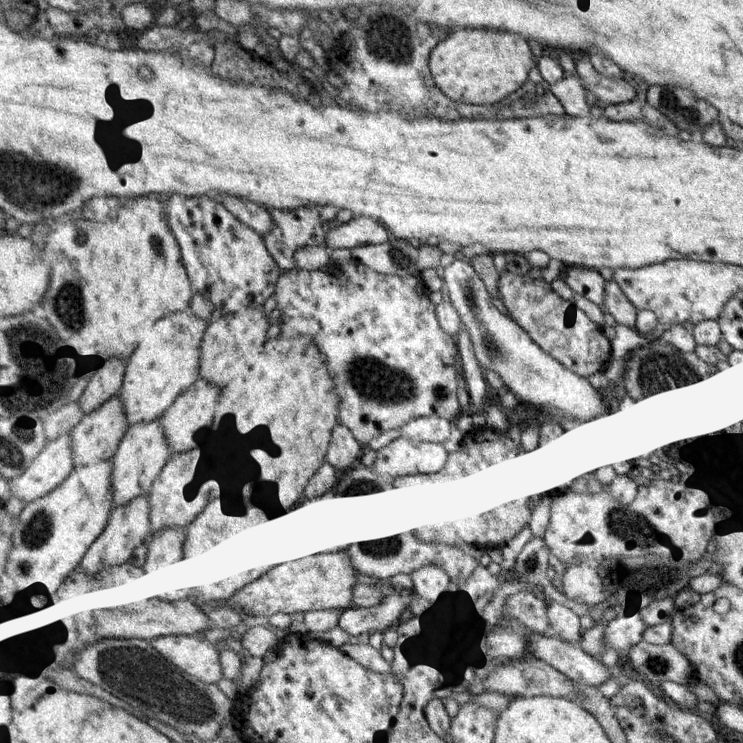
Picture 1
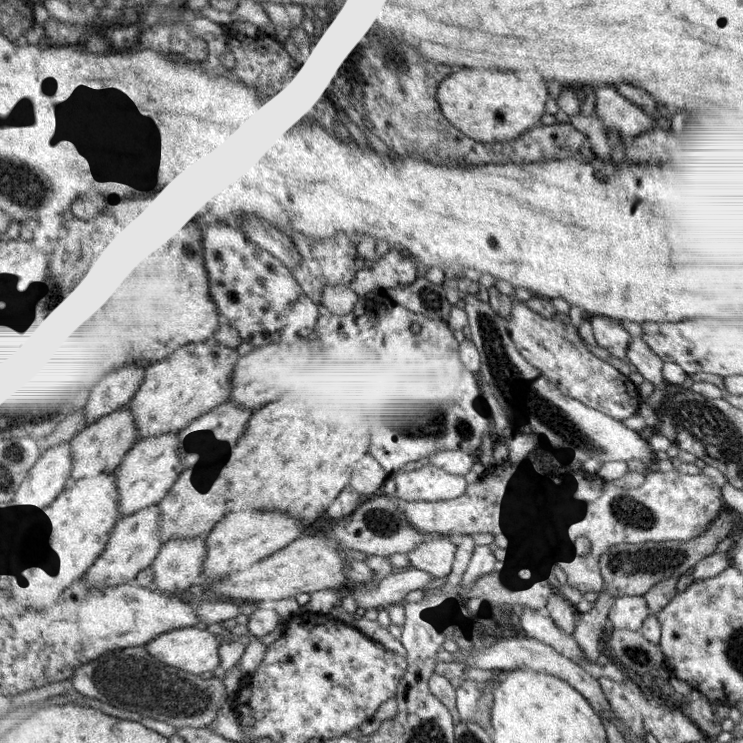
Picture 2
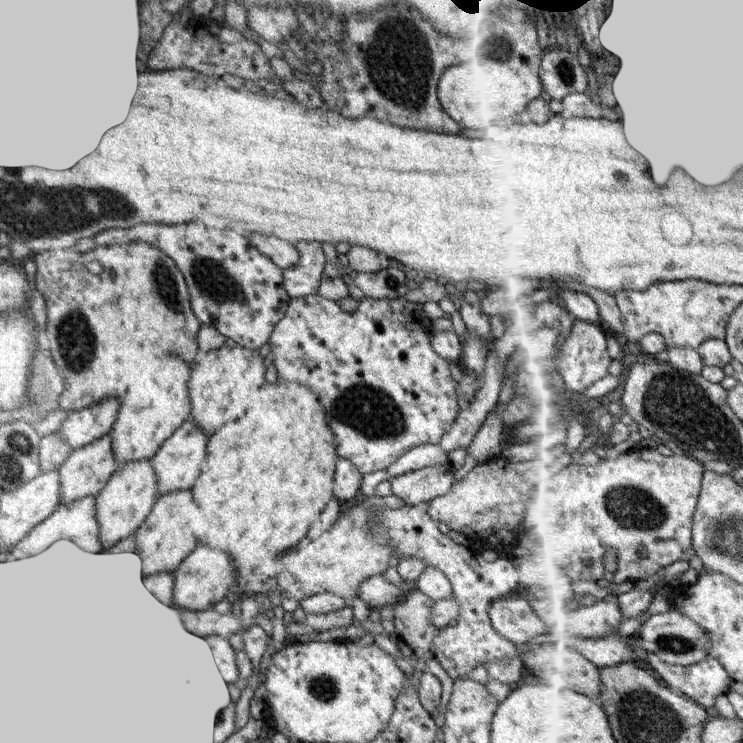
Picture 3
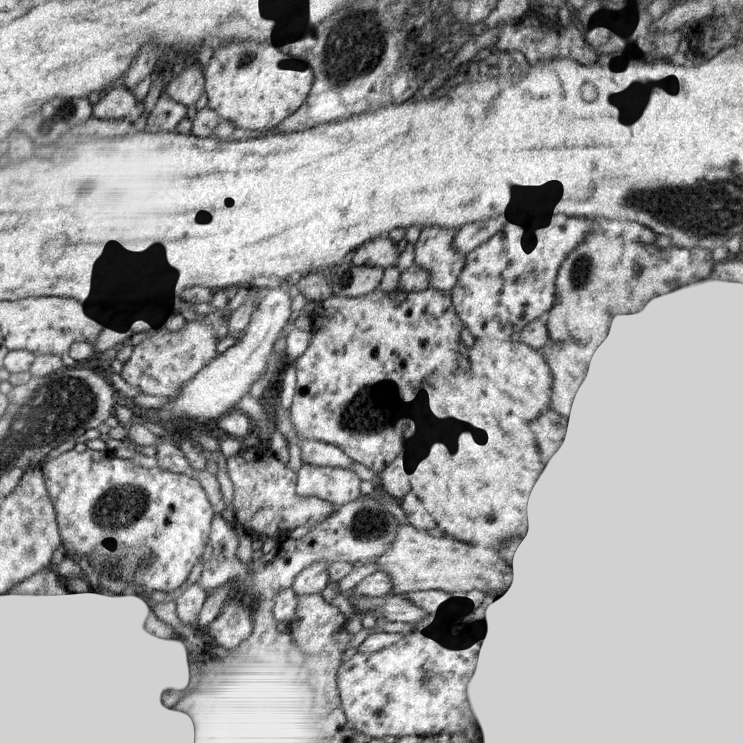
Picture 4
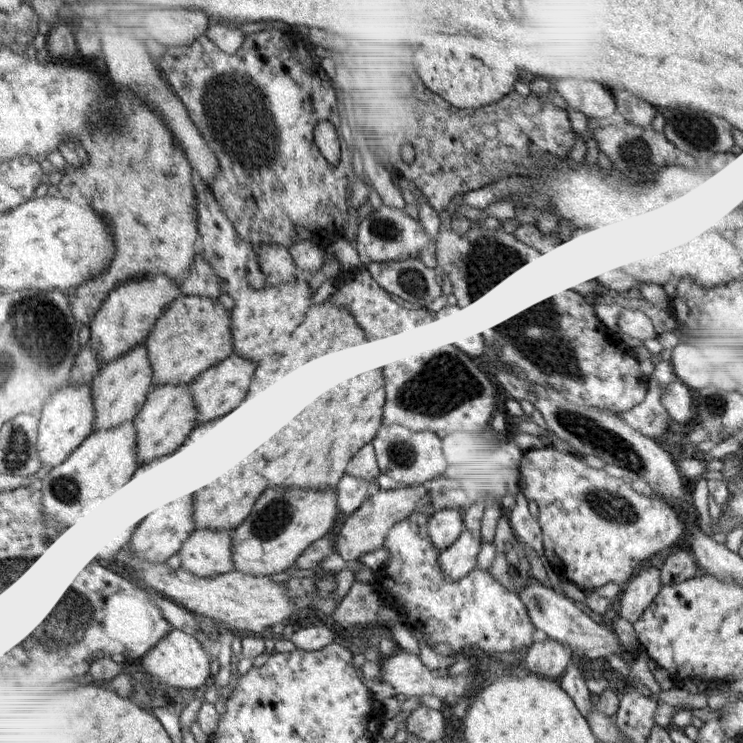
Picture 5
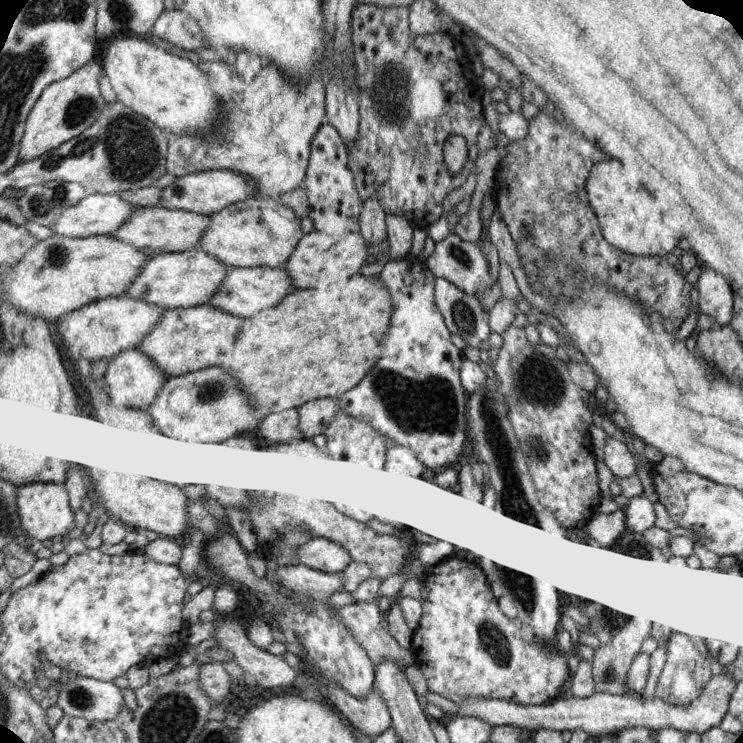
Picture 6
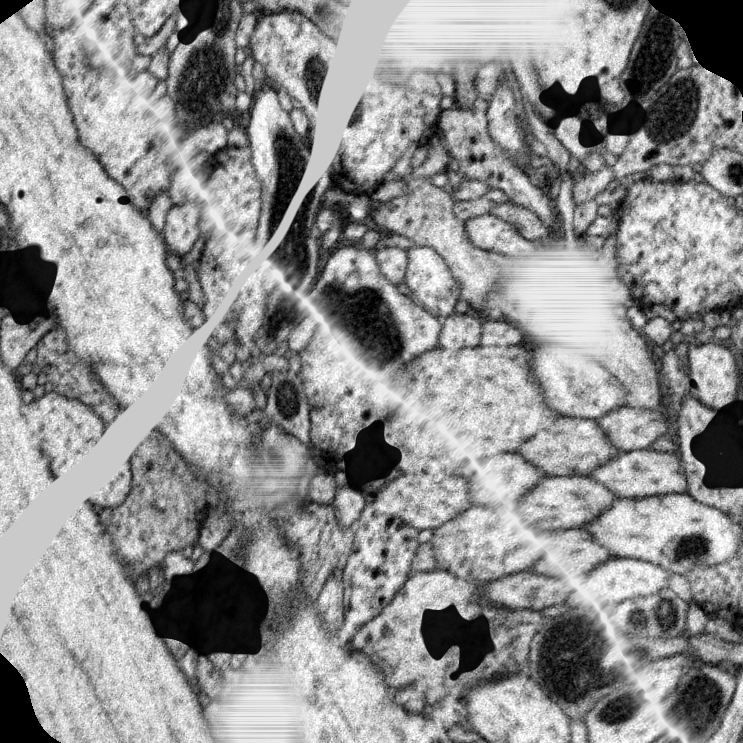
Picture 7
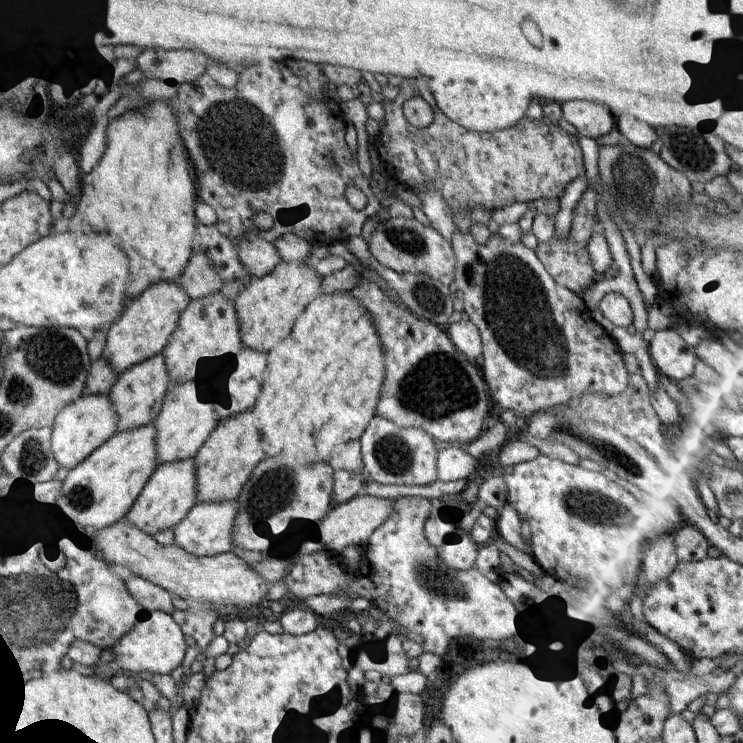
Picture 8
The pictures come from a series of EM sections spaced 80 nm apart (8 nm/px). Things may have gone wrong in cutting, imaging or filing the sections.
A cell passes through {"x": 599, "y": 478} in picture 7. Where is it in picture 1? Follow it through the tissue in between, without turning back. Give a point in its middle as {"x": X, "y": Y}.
{"x": 129, "y": 526}

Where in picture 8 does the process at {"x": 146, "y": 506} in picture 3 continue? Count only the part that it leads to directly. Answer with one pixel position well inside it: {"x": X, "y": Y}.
{"x": 190, "y": 414}

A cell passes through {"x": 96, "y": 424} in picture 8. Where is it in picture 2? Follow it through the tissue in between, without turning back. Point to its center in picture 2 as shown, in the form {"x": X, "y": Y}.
{"x": 53, "y": 474}

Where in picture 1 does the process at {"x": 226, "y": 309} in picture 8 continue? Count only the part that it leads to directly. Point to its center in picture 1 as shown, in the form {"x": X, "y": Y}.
{"x": 167, "y": 363}

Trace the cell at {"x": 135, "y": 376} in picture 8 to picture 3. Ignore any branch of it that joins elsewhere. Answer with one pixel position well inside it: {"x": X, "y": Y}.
{"x": 85, "y": 473}

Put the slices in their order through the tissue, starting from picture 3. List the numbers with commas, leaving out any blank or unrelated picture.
3, 4, 1, 2, 7, 6, 5, 8

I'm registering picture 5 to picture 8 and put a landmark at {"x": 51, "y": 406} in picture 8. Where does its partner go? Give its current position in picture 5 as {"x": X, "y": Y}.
{"x": 41, "y": 387}

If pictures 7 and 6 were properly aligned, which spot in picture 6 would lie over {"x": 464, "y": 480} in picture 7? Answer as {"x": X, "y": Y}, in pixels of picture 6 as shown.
{"x": 286, "y": 290}

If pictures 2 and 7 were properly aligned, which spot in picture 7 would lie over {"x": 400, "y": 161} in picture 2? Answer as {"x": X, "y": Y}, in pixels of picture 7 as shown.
{"x": 201, "y": 504}

